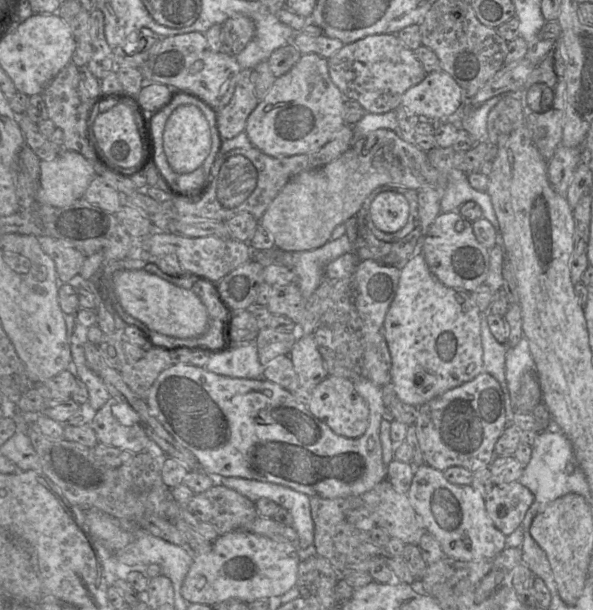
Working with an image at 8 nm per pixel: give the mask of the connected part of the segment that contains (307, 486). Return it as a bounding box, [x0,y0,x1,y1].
[145,364,387,499]

